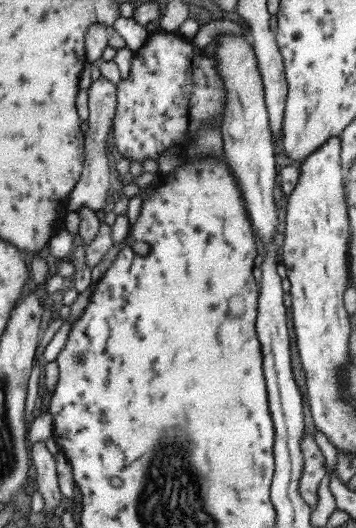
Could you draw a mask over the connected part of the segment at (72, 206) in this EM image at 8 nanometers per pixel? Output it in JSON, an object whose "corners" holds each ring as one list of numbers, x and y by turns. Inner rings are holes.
{"corners":[[101,77,90,83,87,89,88,117,84,121,87,129,83,133,84,164,82,164,82,172,78,182,74,184,72,192,68,194,68,212,76,212,81,205,87,206,94,214,109,209,111,202,108,200,107,194,110,172,108,170,108,160,104,154,104,144,106,144,106,136,108,136,108,132,111,130,115,104,115,84]]}

